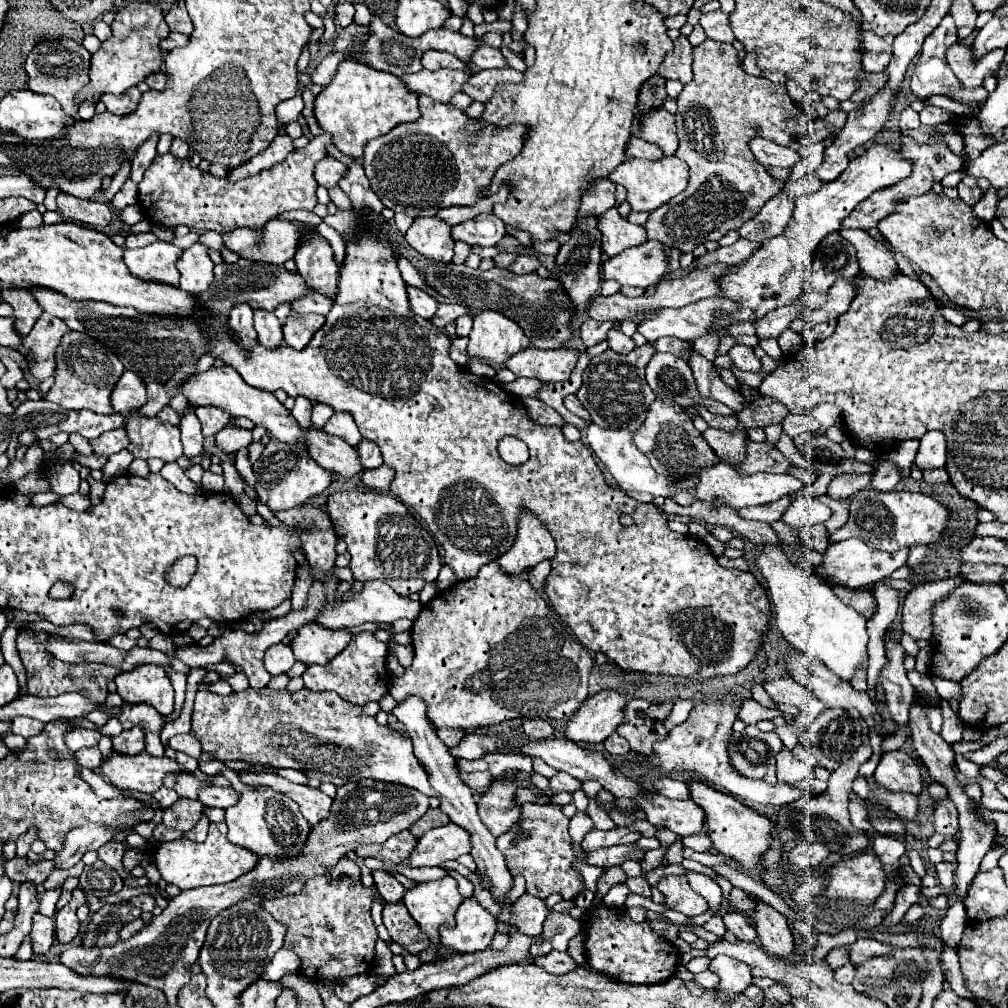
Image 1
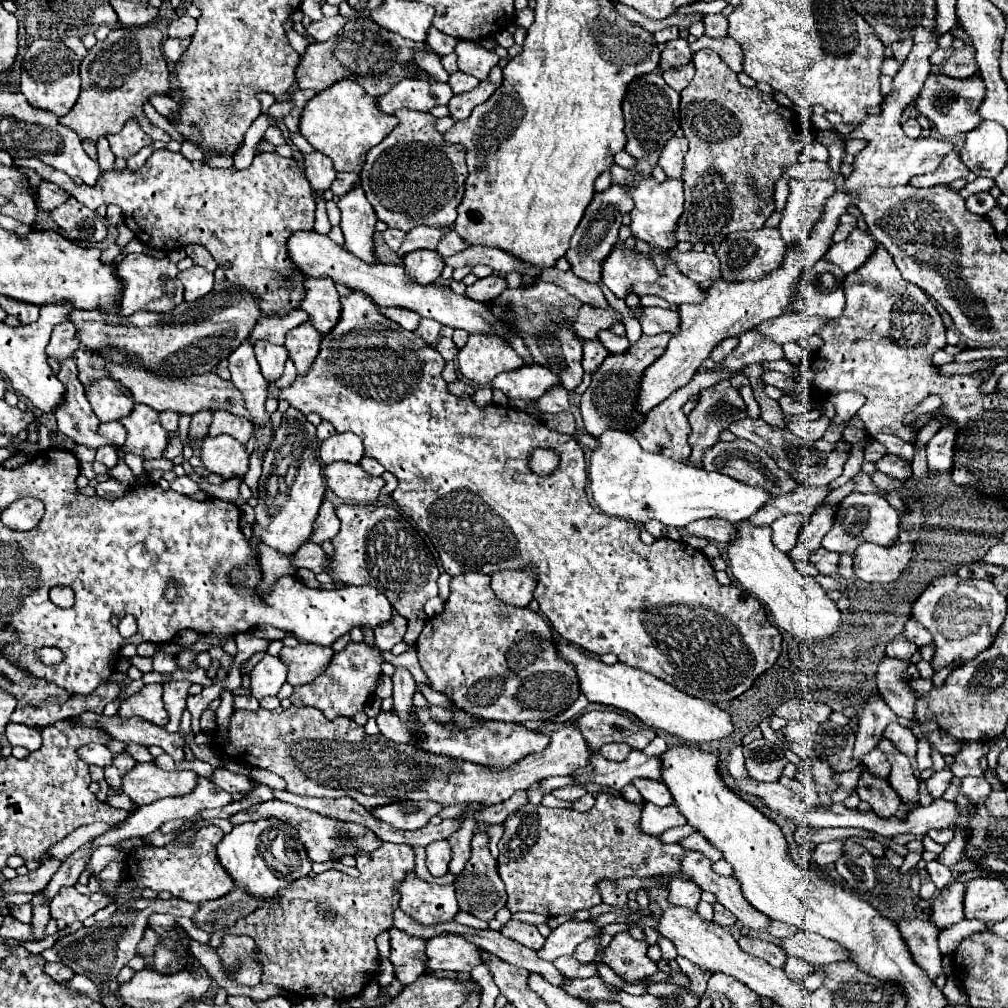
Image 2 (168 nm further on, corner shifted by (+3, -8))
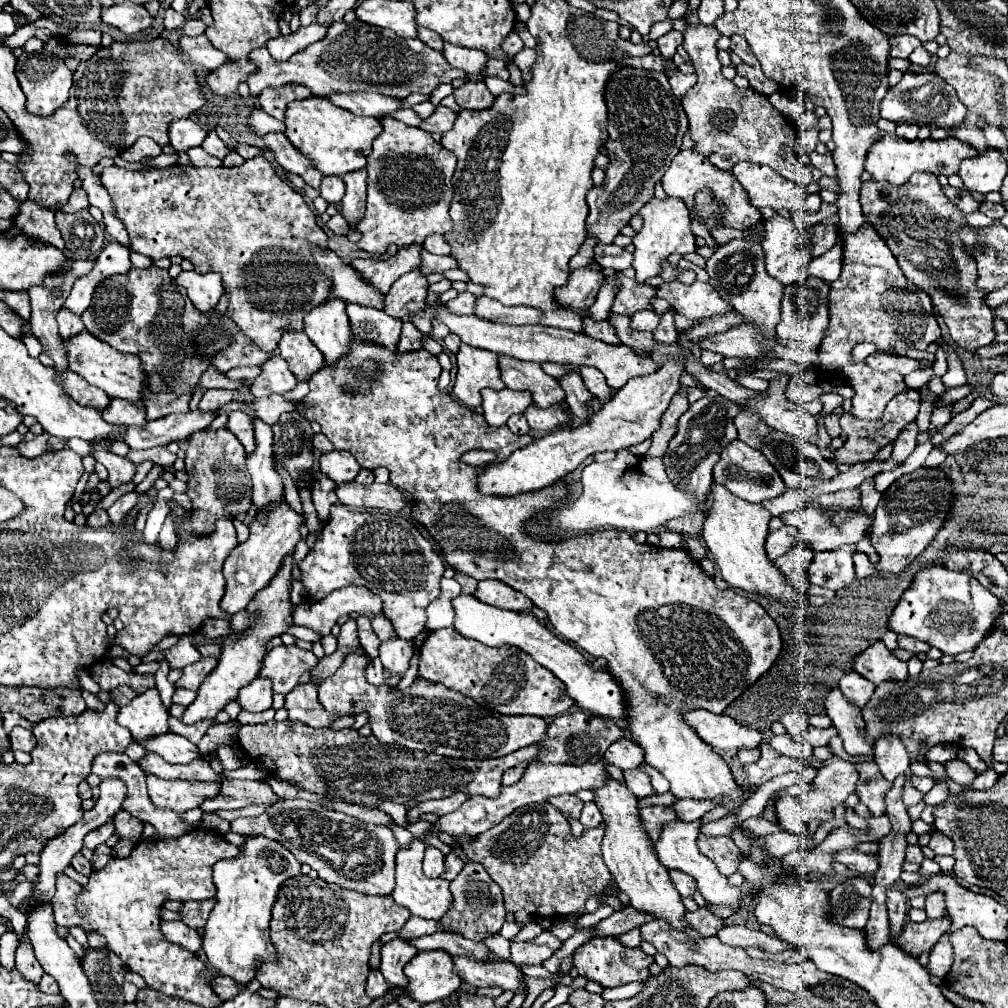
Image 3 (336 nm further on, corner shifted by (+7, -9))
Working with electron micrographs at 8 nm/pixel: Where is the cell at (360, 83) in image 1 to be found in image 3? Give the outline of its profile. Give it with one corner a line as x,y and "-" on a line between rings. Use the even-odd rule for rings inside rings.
312,96
306,100
296,100
286,108
286,138
304,154
308,154
314,166
326,176
342,176
346,172
362,170
366,166
366,156
372,150
372,140
382,132
380,120
356,116
344,108
336,108
332,100

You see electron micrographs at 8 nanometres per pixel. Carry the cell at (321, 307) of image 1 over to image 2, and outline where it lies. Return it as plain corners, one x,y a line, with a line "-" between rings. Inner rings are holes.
296,309
288,315
276,315
276,317
260,317
258,323
254,325
252,333
250,333
250,345
256,345
256,341
266,339
274,345
284,345
284,335
286,331
294,329
296,325
306,323
308,315
304,315
304,311

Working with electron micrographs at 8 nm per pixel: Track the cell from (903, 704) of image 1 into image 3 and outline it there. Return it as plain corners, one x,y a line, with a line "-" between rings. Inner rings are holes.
876,736
874,742
874,762
880,766
880,772
886,780
894,782
900,774
908,772
910,756
904,744
900,744
900,738
896,736

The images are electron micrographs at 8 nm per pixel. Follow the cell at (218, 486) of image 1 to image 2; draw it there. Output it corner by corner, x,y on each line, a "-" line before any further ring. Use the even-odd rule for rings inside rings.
182,475
182,477
178,477
176,481
170,483
170,489
174,489
176,493
182,493
182,495
194,495
198,491
198,483
194,483
186,475

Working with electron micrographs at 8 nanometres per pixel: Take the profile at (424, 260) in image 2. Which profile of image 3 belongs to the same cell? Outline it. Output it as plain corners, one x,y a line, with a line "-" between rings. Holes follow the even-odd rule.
414,268
412,272
400,276
390,292
386,294
386,314
404,320
408,314
414,314
424,308
428,292
428,280
420,272
420,268

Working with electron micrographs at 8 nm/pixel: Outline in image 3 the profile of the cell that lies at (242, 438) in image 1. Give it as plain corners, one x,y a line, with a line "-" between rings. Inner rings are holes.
220,428
220,430
194,432
188,442
184,464
186,464
186,470
190,472
186,494
194,502
192,522
184,524
184,530
188,534
192,536
210,534
218,518
236,518
240,512
250,510
252,486
250,484
234,486
236,474
246,472
246,452
240,440
230,430

